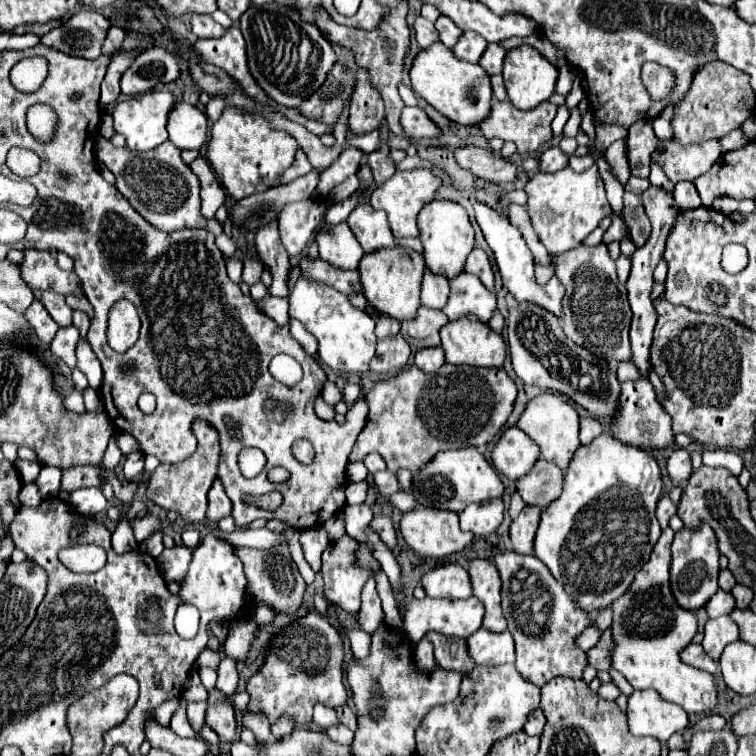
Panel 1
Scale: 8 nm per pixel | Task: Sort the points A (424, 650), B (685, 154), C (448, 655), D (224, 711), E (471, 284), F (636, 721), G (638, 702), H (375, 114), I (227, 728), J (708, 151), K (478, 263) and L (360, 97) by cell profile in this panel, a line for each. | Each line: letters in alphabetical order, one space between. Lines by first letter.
A
B J
C
D I
E
F G
H L
K

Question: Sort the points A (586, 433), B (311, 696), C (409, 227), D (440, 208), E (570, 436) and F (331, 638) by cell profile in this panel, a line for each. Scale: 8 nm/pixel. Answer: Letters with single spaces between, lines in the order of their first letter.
A
B F
C
D
E

